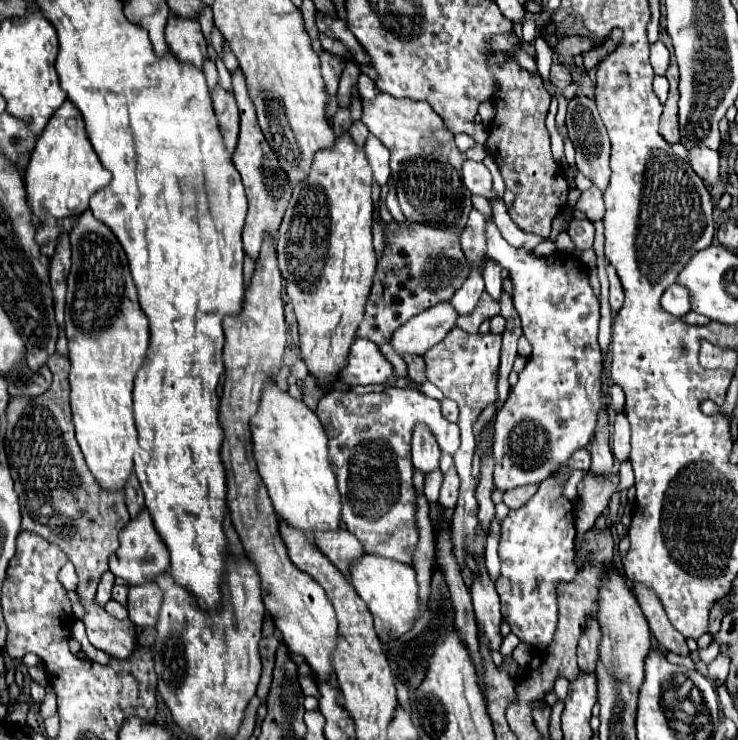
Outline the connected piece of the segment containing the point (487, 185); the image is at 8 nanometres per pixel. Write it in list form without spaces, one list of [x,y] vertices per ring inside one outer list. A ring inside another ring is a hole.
[[[465,161],[465,165],[463,165],[463,181],[465,181],[467,189],[471,191],[471,195],[485,197],[487,201],[495,201],[499,197],[497,191],[493,191],[491,173],[483,163]]]

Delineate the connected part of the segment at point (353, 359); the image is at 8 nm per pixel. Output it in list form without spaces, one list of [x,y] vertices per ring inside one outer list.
[[[357,339],[349,351],[349,363],[341,371],[341,381],[347,385],[387,383],[393,375],[393,365],[383,357],[379,347],[369,339]]]

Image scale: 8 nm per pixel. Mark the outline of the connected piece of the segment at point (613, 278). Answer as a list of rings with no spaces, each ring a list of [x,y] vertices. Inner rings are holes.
[[[613,265],[607,267],[607,273],[609,273],[609,281],[611,281],[611,309],[613,313],[617,313],[623,305],[623,287],[621,287],[621,281],[617,277],[617,271],[613,269]]]

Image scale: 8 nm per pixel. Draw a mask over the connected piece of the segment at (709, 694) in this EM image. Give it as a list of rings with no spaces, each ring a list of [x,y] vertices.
[[[689,671],[691,677],[695,677],[695,687],[701,691],[703,699],[705,699],[705,707],[709,709],[711,717],[717,715],[717,693],[713,689],[713,685],[699,673],[699,671]]]

